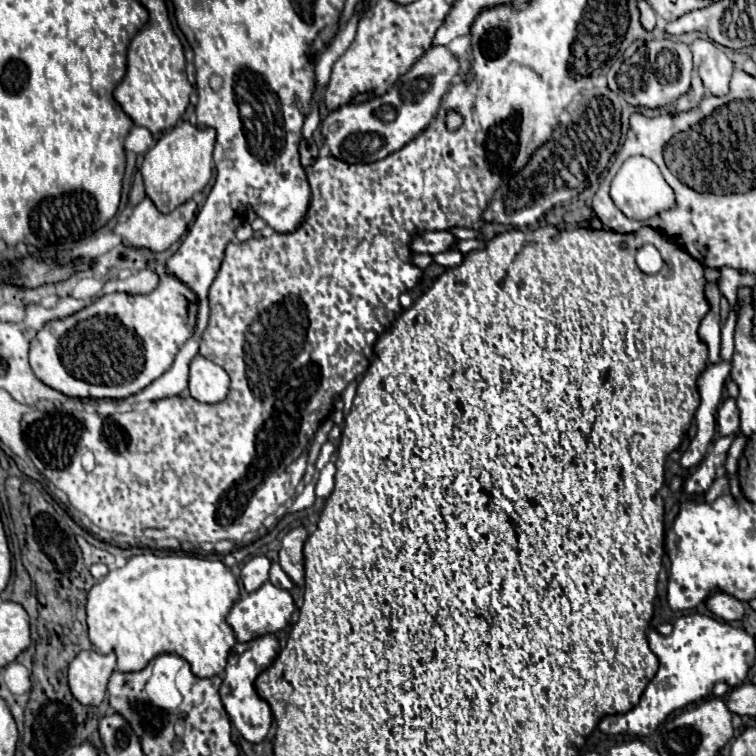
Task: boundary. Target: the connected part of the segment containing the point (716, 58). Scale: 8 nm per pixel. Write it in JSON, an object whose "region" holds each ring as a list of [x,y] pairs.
{"region":[[[706,40],[692,42],[690,50],[694,54],[694,66],[706,90],[716,96],[728,94],[728,82],[734,68],[730,58],[722,50],[714,50],[714,46]]]}

